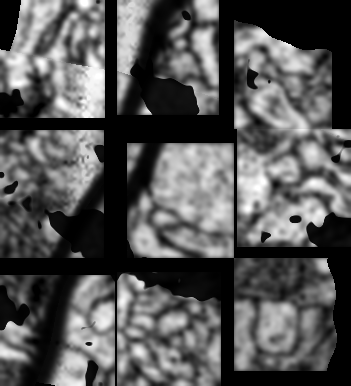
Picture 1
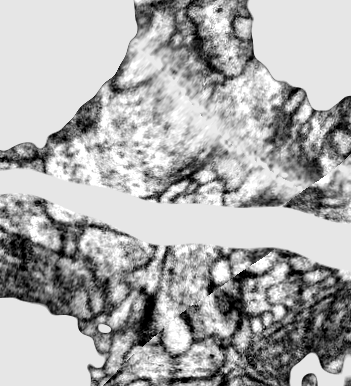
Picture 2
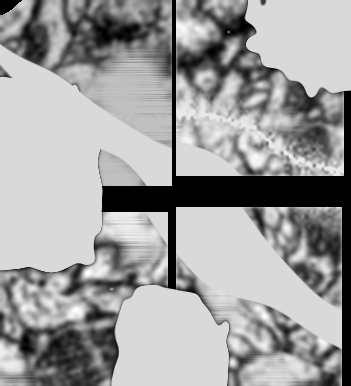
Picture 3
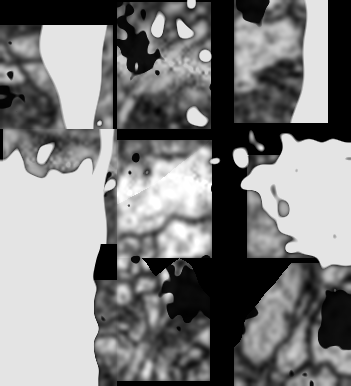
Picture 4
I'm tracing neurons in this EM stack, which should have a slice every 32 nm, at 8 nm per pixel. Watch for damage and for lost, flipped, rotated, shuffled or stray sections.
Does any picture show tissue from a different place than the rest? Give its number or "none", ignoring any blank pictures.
4

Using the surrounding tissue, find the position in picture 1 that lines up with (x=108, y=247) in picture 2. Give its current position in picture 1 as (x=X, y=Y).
(x=216, y=249)

